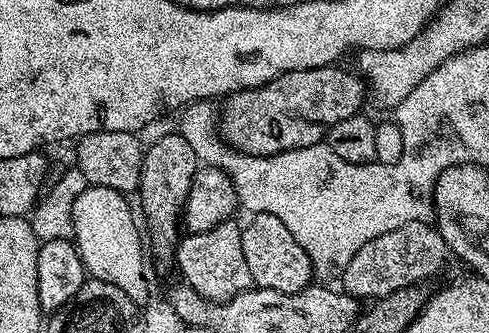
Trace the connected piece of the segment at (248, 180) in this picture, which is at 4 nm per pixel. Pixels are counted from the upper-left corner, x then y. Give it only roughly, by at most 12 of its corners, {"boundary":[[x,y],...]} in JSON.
{"boundary":[[212,100],[180,110],[202,166],[275,215],[318,278],[410,221],[397,169],[329,144],[229,151]]}

